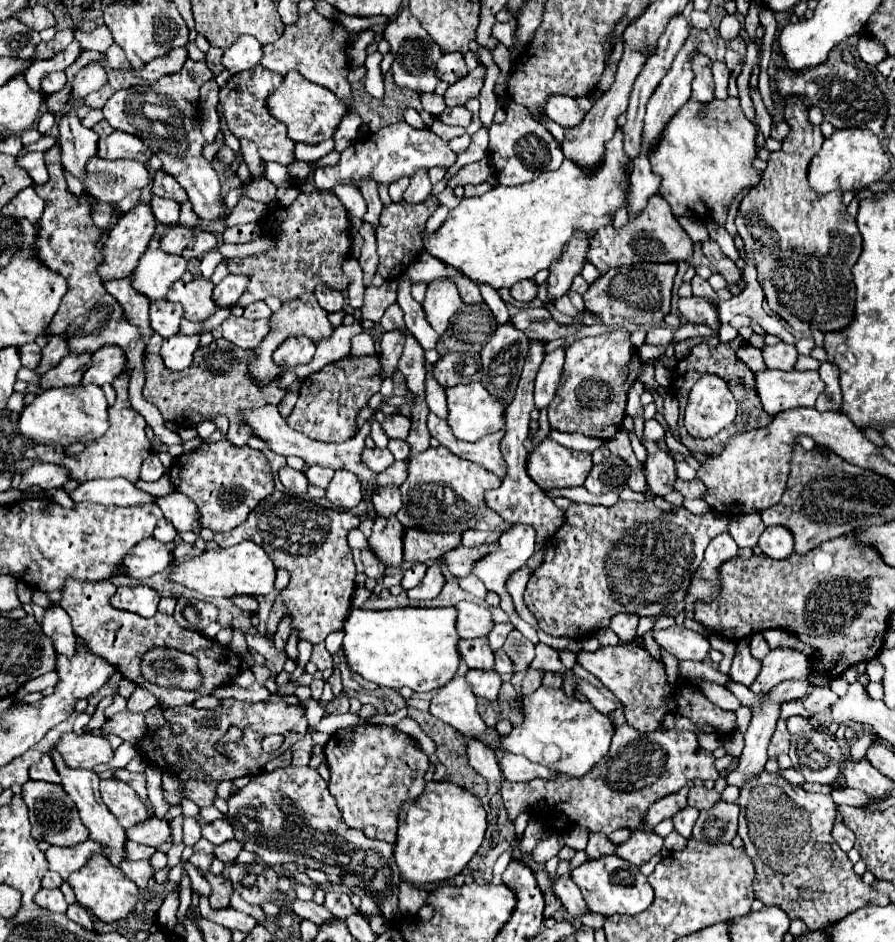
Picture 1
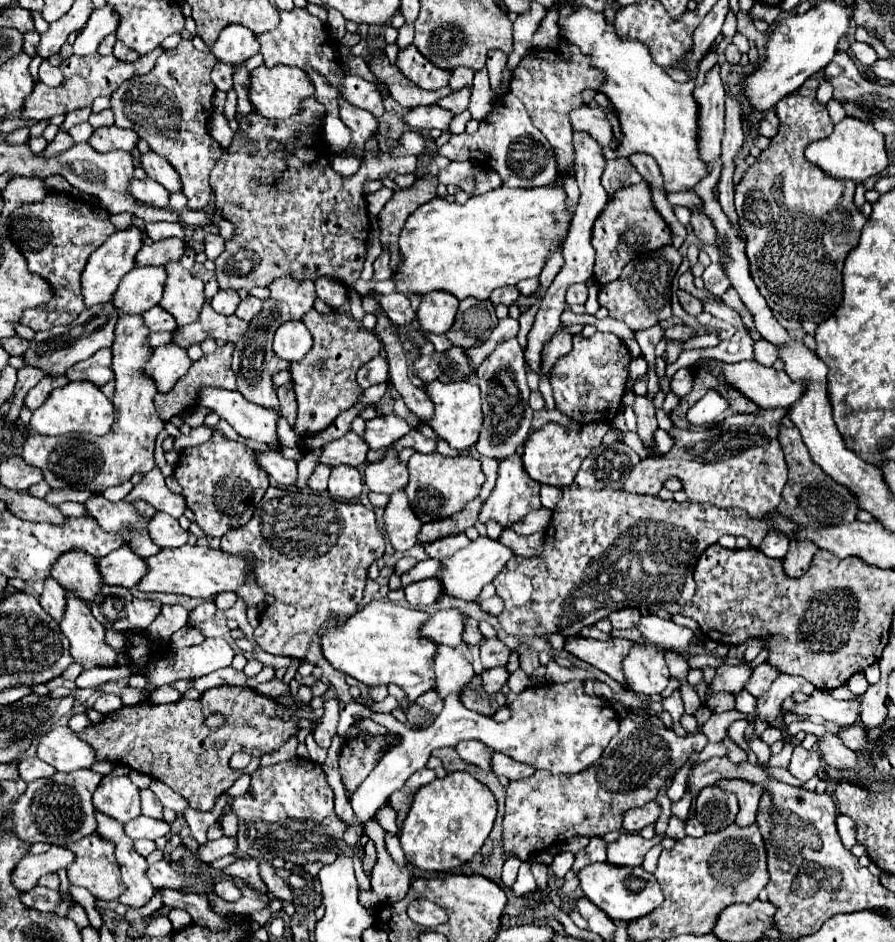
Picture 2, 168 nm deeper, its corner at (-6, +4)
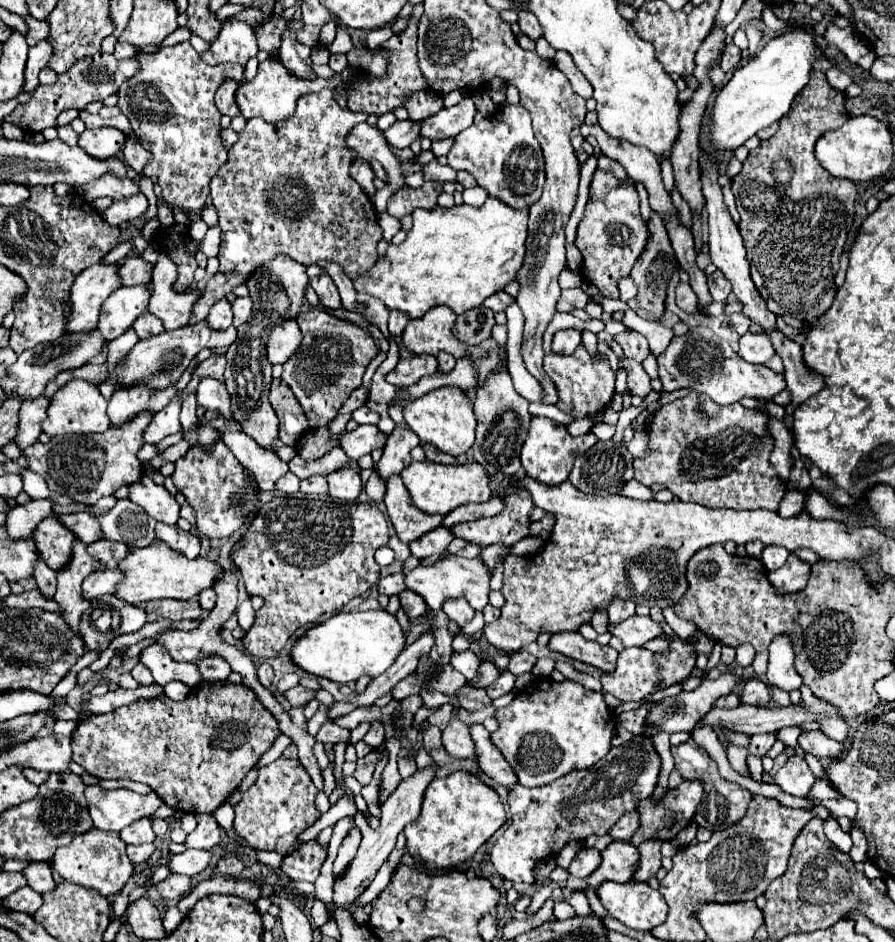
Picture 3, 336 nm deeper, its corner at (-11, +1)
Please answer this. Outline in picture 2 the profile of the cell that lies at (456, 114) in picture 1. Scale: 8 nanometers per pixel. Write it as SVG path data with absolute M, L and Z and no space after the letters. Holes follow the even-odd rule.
M428 105L428 107L416 107L410 113L406 113L402 117L402 121L416 131L430 131L430 129L440 129L444 131L452 117L450 113L446 113L444 109L440 109L438 105Z

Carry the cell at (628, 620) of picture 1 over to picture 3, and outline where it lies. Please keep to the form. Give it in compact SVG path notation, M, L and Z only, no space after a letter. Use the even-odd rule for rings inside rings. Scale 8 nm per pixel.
M613 600L607 608L607 614L609 614L611 624L619 624L619 622L635 616L635 602L631 602L631 600Z

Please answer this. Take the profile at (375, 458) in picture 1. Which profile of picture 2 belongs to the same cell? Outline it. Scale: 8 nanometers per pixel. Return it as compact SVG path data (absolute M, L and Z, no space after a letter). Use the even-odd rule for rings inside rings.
M350 431L342 439L328 443L322 449L318 463L332 465L332 467L336 467L336 465L360 467L366 463L366 451L368 451L368 445L362 441L362 437L358 437L356 433Z

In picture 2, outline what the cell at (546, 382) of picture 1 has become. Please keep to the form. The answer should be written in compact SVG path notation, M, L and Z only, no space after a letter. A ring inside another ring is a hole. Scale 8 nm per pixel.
M560 327L552 339L544 345L544 353L542 353L542 361L544 361L544 375L550 375L550 369L554 365L554 361L558 357L564 357L566 353L570 353L572 349L572 335L568 333L568 329Z

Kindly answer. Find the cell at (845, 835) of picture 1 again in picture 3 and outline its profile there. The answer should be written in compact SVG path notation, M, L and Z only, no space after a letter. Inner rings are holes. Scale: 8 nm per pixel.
M827 818L827 820L825 820L825 836L827 836L827 838L835 844L835 848L839 848L841 852L849 852L851 846L853 846L851 834L845 832L835 818Z

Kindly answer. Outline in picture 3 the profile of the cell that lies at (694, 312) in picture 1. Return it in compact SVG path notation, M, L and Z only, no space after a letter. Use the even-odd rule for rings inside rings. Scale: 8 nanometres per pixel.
M679 284L679 286L677 286L677 306L679 306L683 312L689 312L689 314L699 312L697 296L695 296L695 292L691 290L689 284Z

